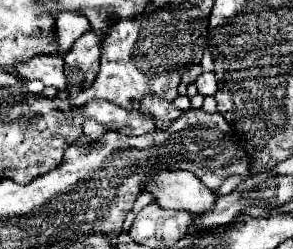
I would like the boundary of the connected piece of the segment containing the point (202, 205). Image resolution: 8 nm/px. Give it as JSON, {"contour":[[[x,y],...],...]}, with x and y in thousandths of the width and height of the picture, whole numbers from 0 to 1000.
{"contour":[[[648,687],[526,695],[526,711],[498,727],[491,759],[526,775],[532,815],[560,839],[621,839],[662,863],[724,847],[737,815],[737,775]]]}

